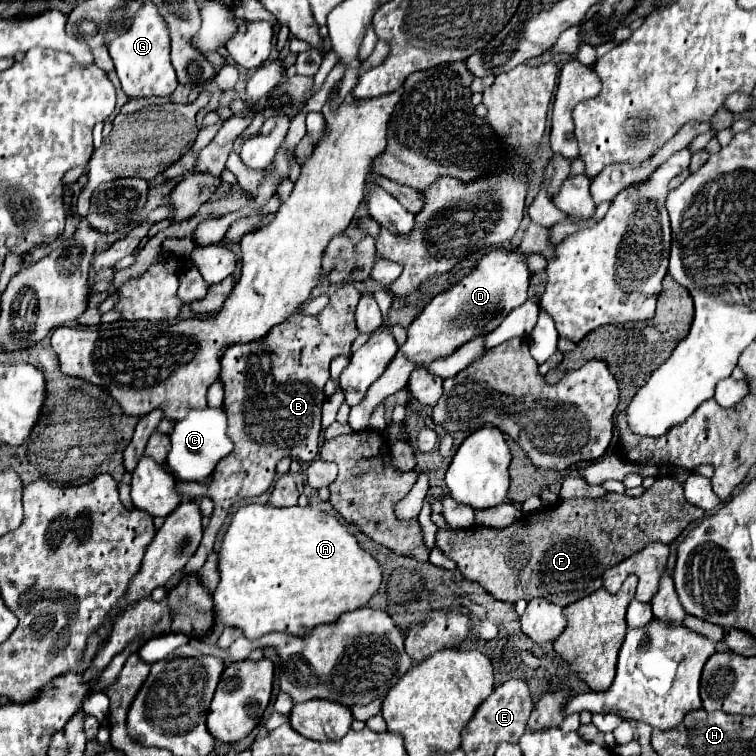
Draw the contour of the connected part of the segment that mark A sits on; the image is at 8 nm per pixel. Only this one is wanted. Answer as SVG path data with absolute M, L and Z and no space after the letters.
M246 504L238 508L218 550L220 582L214 590L214 618L224 626L240 628L248 640L270 632L306 634L318 624L334 622L340 614L364 606L380 586L380 566L364 552L356 538L328 512L314 506L276 508L272 504Z

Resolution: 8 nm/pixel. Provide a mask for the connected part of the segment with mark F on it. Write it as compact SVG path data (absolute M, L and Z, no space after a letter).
M656 478L654 486L642 496L604 494L600 498L572 498L554 506L542 508L528 518L520 518L508 528L472 526L464 530L438 528L436 548L440 548L450 560L454 560L464 578L476 580L496 600L516 602L520 598L530 600L536 596L548 598L558 606L568 606L598 588L602 588L602 574L608 566L622 562L624 558L640 552L650 542L670 544L690 522L704 516L704 510L692 506L684 498L684 488L674 478Z

